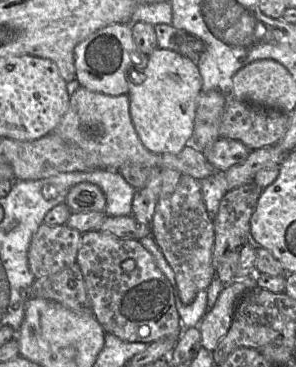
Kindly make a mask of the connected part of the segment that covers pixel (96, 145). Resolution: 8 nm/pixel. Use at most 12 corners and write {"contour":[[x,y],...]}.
{"contour":[[80,86],[53,131],[102,168],[217,170],[194,145],[156,154],[141,142],[127,94]]}

